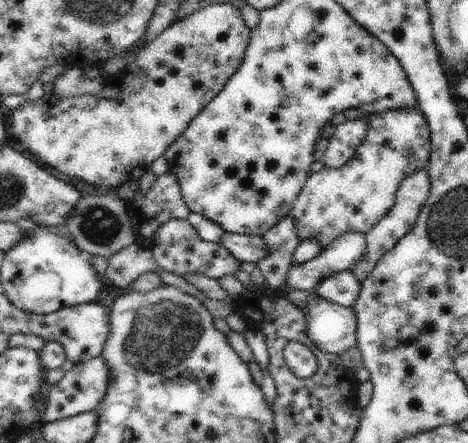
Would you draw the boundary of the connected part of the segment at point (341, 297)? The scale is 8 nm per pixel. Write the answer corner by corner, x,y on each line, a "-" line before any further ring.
340,272
322,282
314,291
326,301
353,308
361,290
361,282
352,272

